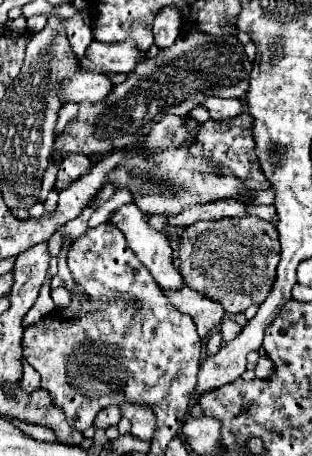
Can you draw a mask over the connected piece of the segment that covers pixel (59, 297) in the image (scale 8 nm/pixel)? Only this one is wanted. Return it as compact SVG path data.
M64 286L52 289L50 295L57 308L66 308L71 303L71 294Z

